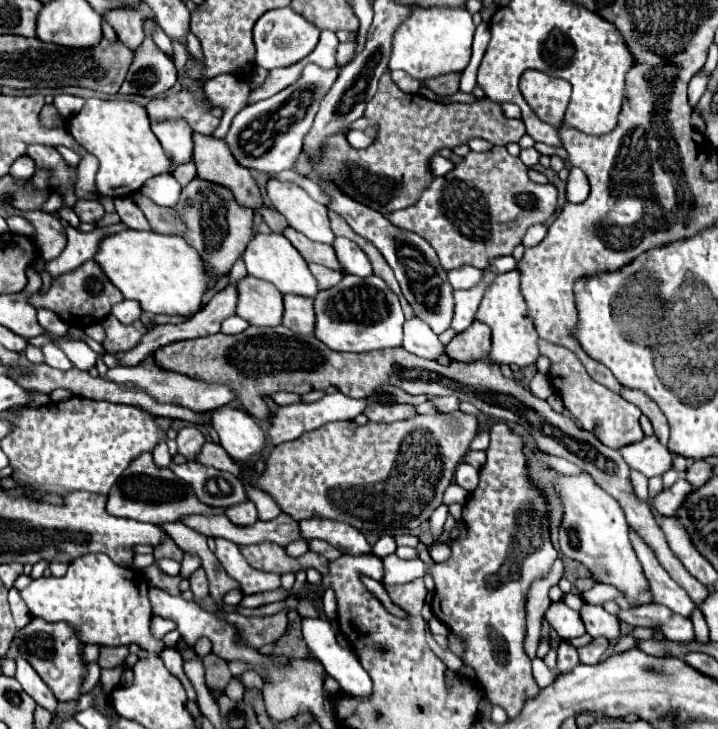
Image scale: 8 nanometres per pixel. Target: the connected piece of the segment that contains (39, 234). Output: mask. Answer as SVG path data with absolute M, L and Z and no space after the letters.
M42 210L36 212L16 212L32 220L36 226L36 248L40 256L54 258L60 256L62 248L66 246L66 228L60 224L60 220L52 214L46 214Z

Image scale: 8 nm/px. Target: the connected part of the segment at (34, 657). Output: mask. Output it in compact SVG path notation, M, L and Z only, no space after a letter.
M32 616L24 628L16 630L14 642L20 656L28 660L28 664L38 672L38 676L48 684L48 688L60 702L80 698L82 684L88 674L88 662L84 662L82 658L84 646L80 644L80 636L76 636L72 628L68 628L68 624L48 624L46 620Z

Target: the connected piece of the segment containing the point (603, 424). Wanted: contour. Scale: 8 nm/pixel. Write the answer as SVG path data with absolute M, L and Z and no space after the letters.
M540 340L540 352L550 358L550 362L552 362L550 382L556 388L556 392L560 394L560 398L564 400L564 406L572 412L574 420L580 424L580 428L596 432L596 438L602 440L610 448L640 442L640 438L644 438L644 432L638 424L638 418L642 416L642 412L634 404L626 402L620 394L616 394L616 392L604 388L602 384L598 384L596 380L592 380L584 368L584 364L580 364L580 358L574 352L570 352L568 348L548 344L544 340Z

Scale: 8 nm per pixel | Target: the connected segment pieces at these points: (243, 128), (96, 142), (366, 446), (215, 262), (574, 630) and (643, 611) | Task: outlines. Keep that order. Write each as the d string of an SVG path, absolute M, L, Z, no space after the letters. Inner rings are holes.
M308 64L302 72L302 78L280 90L278 94L260 100L256 104L248 104L242 108L230 124L230 130L226 134L226 142L230 146L230 152L236 156L236 160L244 168L254 168L264 174L270 172L282 172L282 170L294 170L296 160L302 152L302 138L312 126L314 114L318 112L318 104L322 96L330 90L330 86L336 82L338 70L322 70L316 64Z
M90 98L80 114L69 119L67 129L80 146L100 160L96 174L96 190L100 196L130 196L140 190L148 178L168 170L168 156L150 130L146 108L132 100Z
M460 410L452 412L452 414L436 414L436 416L416 416L412 420L402 420L402 422L392 422L392 424L376 424L376 422L370 422L366 426L358 426L356 422L328 422L316 430L310 430L310 432L304 432L300 438L296 440L290 440L290 442L284 442L284 444L278 444L272 452L270 452L270 458L268 458L268 464L266 464L266 470L264 474L258 478L258 474L252 476L252 480L248 482L250 486L258 486L262 488L264 492L268 492L276 502L278 506L282 508L282 512L288 512L294 520L306 520L306 518L328 518L328 520L338 520L338 522L346 522L358 530L402 530L402 528L408 528L408 530L414 530L418 528L424 520L430 518L430 514L442 504L442 496L444 496L444 490L452 484L452 478L454 478L454 472L456 472L456 466L462 462L464 454L470 450L470 442L474 440L476 436L476 430L478 430L478 422L476 422L476 416L472 414L462 414ZM402 440L404 440L404 478L390 478L392 472L396 470L398 466L398 456L400 456L400 446L402 446Z
M194 178L182 188L180 200L174 208L188 226L188 232L184 234L186 242L198 250L198 254L210 264L218 278L230 272L236 258L242 256L244 248L248 246L248 240L252 240L252 210L236 204L232 192L228 192L228 188L222 184L212 184L200 178Z
M562 600L550 604L550 608L546 610L546 618L550 622L550 626L558 632L560 638L578 638L582 634L586 634L584 622L580 620L580 614L572 608L568 608Z
M644 604L630 610L620 610L620 620L632 624L632 626L648 626L648 628L660 628L668 640L694 640L692 622L684 616L676 616L676 612L658 606L658 604Z

